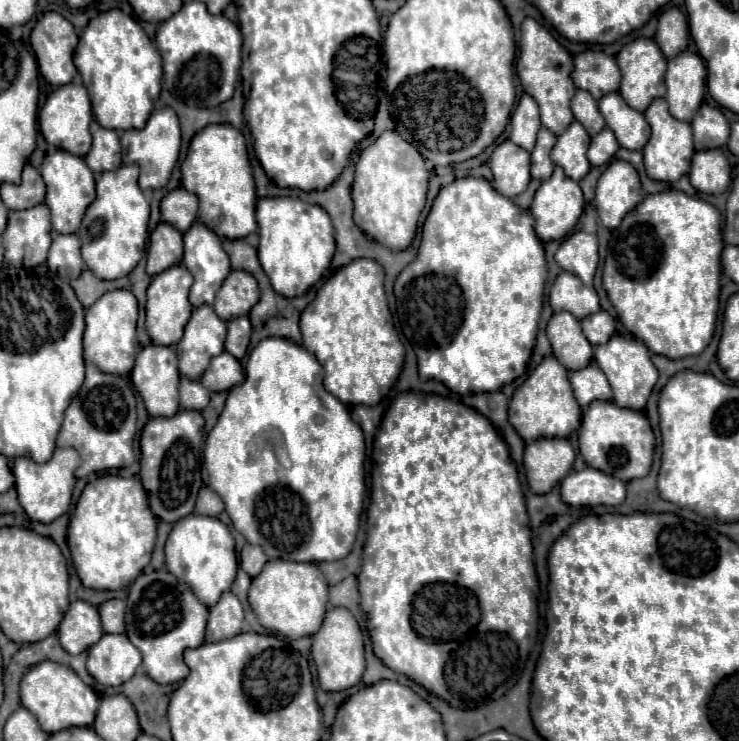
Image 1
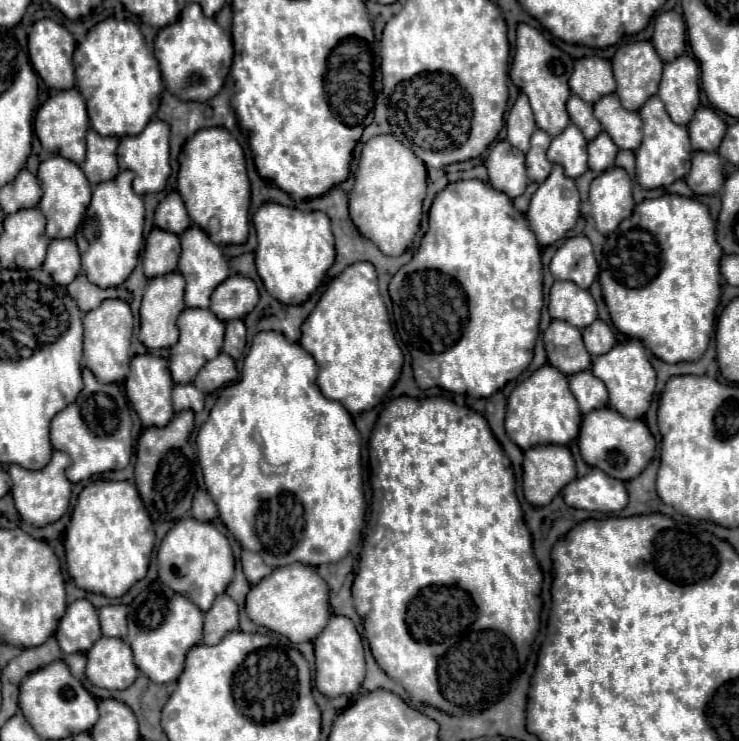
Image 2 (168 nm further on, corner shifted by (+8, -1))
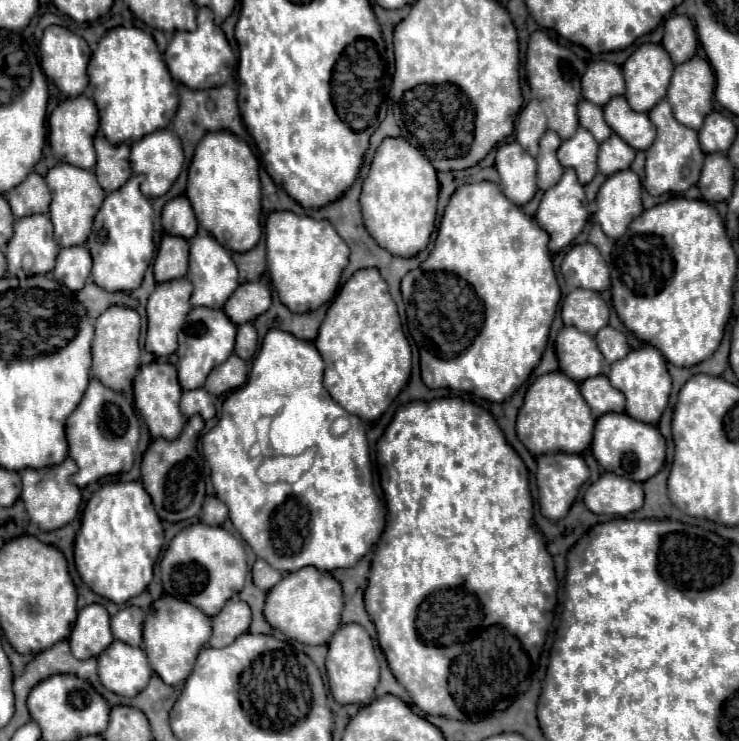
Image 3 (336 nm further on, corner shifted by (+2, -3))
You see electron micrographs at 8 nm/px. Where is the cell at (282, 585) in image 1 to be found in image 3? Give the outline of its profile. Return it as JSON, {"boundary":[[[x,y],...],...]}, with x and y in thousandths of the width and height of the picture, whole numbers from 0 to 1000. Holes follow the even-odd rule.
{"boundary":[[[409,765],[398,773],[384,773],[382,784],[371,789],[371,795],[360,803],[357,833],[368,843],[392,862],[401,862],[411,870],[436,870],[444,868],[452,852],[460,843],[460,825],[463,825],[463,795],[460,787],[438,771],[425,765]]]}

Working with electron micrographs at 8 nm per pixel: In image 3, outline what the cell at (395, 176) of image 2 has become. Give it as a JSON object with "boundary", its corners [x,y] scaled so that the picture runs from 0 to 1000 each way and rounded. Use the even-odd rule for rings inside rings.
{"boundary":[[[547,185],[520,188],[509,201],[498,239],[490,250],[487,279],[503,323],[539,347],[560,347],[576,336],[590,301],[593,242],[590,231]]]}

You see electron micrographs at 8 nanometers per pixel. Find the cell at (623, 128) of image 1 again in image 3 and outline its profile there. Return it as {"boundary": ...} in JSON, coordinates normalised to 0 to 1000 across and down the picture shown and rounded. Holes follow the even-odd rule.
{"boundary":[[[831,131],[817,142],[817,161],[855,201],[877,201],[885,190],[885,169],[877,155],[858,152],[844,131]]]}

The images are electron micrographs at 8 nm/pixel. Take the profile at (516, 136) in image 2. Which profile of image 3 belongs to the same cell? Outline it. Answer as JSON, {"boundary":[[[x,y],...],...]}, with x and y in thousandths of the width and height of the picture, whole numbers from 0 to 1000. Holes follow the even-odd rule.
{"boundary":[[[720,134],[701,155],[698,166],[698,190],[720,209],[728,209],[728,190],[739,177],[739,155],[733,152],[731,136]]]}

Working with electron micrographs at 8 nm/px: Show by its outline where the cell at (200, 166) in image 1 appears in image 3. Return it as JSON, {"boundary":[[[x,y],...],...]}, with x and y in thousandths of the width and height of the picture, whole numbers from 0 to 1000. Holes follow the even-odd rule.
{"boundary":[[[309,177],[279,179],[268,193],[260,220],[254,225],[254,255],[252,266],[260,274],[260,282],[268,293],[268,301],[290,317],[292,325],[300,325],[311,339],[338,339],[352,323],[352,239],[349,239],[349,217],[338,204],[336,193],[317,185]]]}

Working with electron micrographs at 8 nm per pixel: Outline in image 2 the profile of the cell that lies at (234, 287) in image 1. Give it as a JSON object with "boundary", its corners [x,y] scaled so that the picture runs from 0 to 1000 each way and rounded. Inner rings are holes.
{"boundary":[[[311,371],[287,395],[284,420],[300,433],[314,433],[333,428],[346,414],[346,409],[349,409],[346,382],[330,371]]]}

